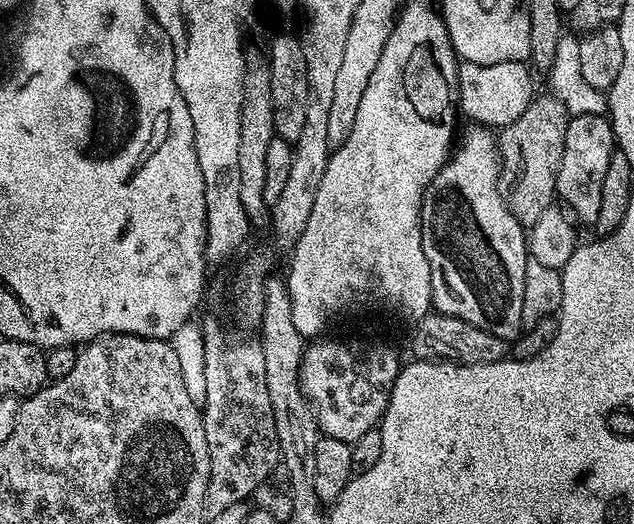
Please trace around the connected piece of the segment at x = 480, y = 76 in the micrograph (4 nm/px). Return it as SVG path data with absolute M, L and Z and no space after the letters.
M462 61L457 66L457 100L459 110L471 122L490 129L503 129L526 111L535 96L531 68L525 62L499 62L478 65Z

